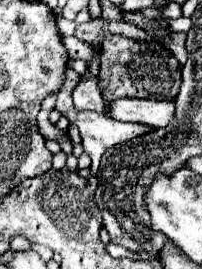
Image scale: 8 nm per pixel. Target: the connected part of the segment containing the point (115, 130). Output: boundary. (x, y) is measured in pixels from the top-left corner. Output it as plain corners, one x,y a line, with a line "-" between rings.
62,87
60,89
58,101
56,101
56,109
70,121
70,125
78,127
84,151
92,157
92,165
90,165
92,175
98,173
100,157
108,147
112,147
112,145
116,145
120,141
134,139
134,137
144,135
144,133
150,131
146,125
120,123
120,121
114,121
112,117
106,117
104,113
78,111
72,105
70,93
72,93
72,87

